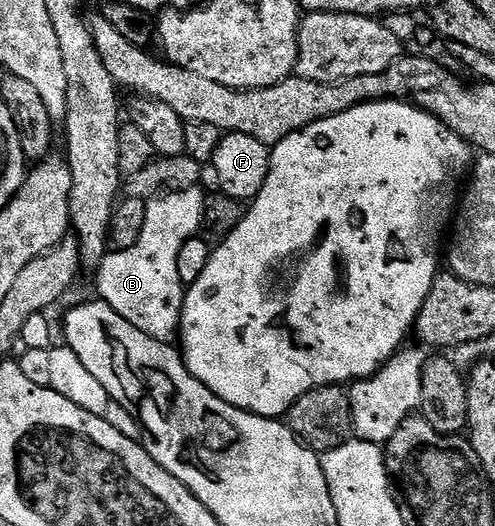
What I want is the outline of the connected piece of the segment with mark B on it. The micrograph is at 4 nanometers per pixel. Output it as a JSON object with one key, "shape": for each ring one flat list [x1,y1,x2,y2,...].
{"shape":[[197,187,177,193,164,193,149,200,146,227,142,227,138,243,126,251,105,253,104,262,94,273,96,289,100,292,97,293,99,300,114,307,122,319,134,323,134,327,138,327,138,331,147,337,165,343,177,336,180,327,186,286,178,275,178,251,182,251,182,243,200,232,206,196,205,190,202,190]]}

